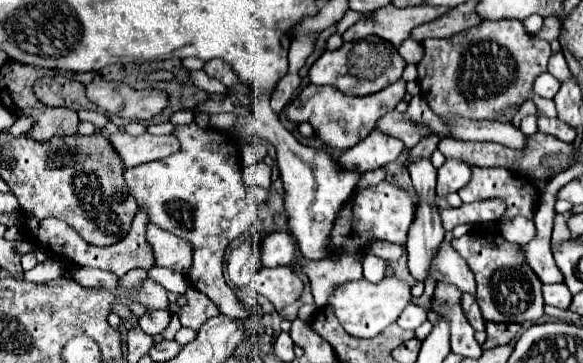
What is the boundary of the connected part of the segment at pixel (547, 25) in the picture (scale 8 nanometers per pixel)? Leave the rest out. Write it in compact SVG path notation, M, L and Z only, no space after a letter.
M547 17L543 21L543 29L541 29L541 33L537 37L545 39L545 41L553 41L553 39L559 37L559 31L561 31L561 21L557 17Z

